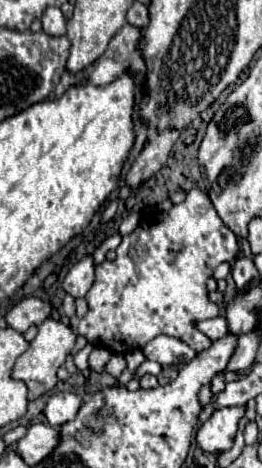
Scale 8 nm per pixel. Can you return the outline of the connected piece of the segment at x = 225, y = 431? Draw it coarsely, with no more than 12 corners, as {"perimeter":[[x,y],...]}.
{"perimeter":[[217,408],[197,430],[205,452],[233,446],[245,408]]}

